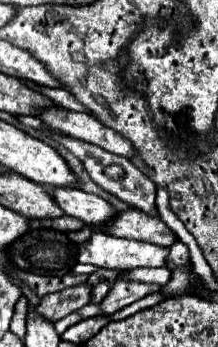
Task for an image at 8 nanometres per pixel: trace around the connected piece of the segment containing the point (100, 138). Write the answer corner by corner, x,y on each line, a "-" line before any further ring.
50,108
50,110
42,112
40,120
70,134
72,138
96,144
96,146
100,146
106,152
112,152
116,156
124,156
130,160
134,154
134,146
130,146
130,140
126,140
124,136
120,136
112,128
106,128
94,116
72,112
66,108
64,110
62,108

